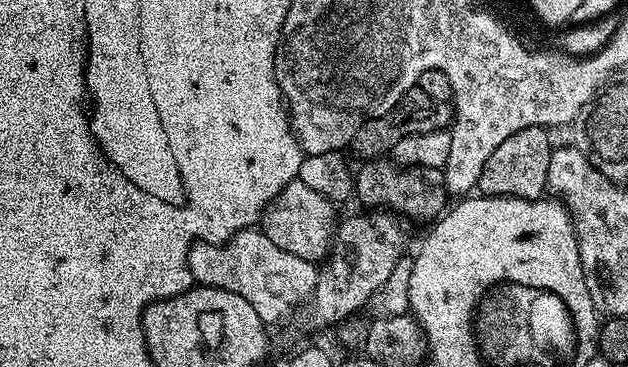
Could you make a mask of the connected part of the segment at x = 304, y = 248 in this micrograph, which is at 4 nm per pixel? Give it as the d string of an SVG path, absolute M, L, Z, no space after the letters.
M289 180L261 213L259 228L267 234L267 238L271 238L271 242L275 242L275 246L279 246L279 250L287 250L287 254L295 254L304 260L321 262L329 255L329 245L333 243L333 233L339 223L339 216L333 213L333 208L334 201L323 198L323 194L311 190L311 186L302 180Z

